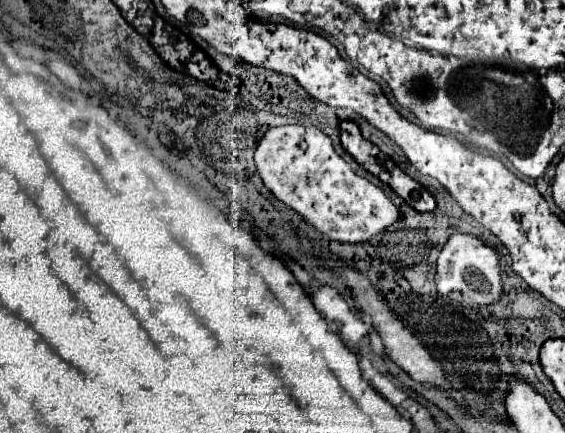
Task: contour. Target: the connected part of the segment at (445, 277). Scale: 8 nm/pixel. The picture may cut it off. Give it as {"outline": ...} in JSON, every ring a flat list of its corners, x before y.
{"outline":[[454,233,448,239,448,243,442,247,440,257,438,257,436,287,442,297,446,297,452,291,460,291,462,301,468,307,482,307,482,305,494,303,502,293,498,255,494,253,492,247,488,247,478,237,474,237,470,233]]}

